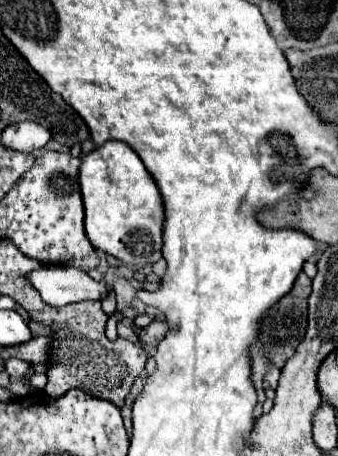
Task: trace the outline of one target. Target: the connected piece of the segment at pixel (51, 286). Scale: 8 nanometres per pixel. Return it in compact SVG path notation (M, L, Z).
M73 266L33 270L27 278L49 306L65 306L81 300L105 300L109 296L107 284L93 280L87 272Z

